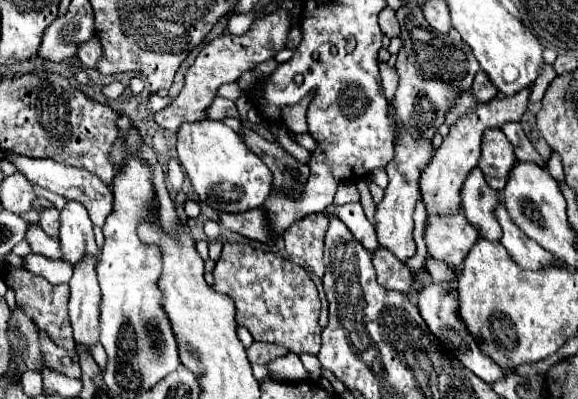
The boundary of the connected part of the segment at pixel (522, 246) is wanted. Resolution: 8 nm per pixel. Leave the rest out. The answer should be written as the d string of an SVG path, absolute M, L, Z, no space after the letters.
M503 201L497 205L495 215L503 229L501 243L505 245L505 249L513 257L513 261L517 261L517 265L521 265L523 269L539 269L539 267L555 263L555 257L549 251L545 251L541 245L537 245L533 239L529 239L525 233L521 233L521 229L517 229L517 225L509 217Z

